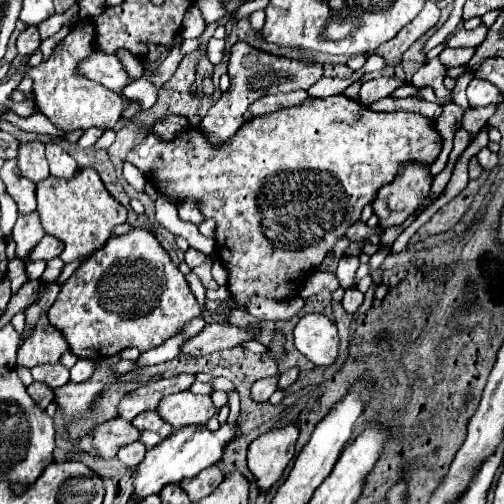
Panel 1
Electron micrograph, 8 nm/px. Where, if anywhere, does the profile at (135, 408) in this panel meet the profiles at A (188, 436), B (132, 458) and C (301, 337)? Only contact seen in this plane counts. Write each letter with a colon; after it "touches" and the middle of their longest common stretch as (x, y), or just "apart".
A: apart
B: apart
C: apart

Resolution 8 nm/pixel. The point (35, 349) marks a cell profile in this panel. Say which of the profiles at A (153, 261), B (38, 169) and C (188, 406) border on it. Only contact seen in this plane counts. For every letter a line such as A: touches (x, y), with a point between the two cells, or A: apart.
A: touches (58, 330)
B: apart
C: apart

